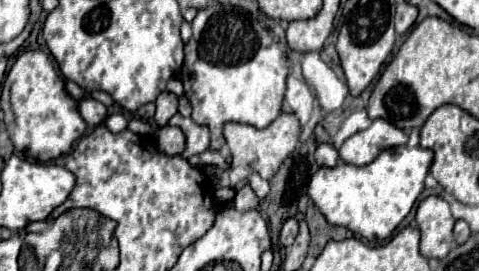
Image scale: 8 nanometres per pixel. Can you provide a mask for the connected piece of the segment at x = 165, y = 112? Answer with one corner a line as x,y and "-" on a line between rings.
168,91
160,93
160,97
156,99
156,115
154,115
156,123
158,123
160,127
164,127
164,125
168,123
168,119
170,119
176,111
178,111
178,97
176,97
174,93
168,93

